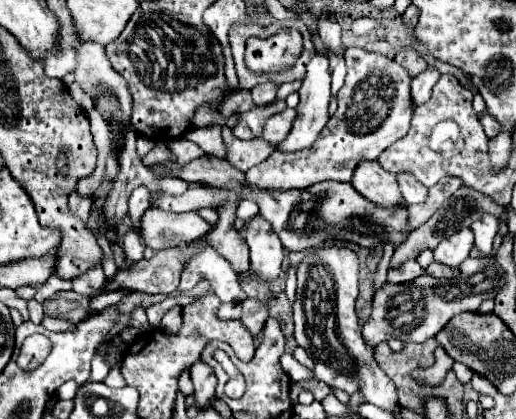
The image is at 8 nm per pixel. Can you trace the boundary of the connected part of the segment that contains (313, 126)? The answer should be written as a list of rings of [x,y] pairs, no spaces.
[[[316,53],[312,57],[312,61],[306,65],[306,77],[302,79],[302,87],[300,87],[300,105],[296,107],[298,115],[294,119],[294,125],[288,133],[288,137],[278,143],[280,151],[302,151],[314,145],[314,141],[318,139],[322,127],[328,121],[328,101],[330,101],[330,69],[328,69],[328,59],[324,53]]]

